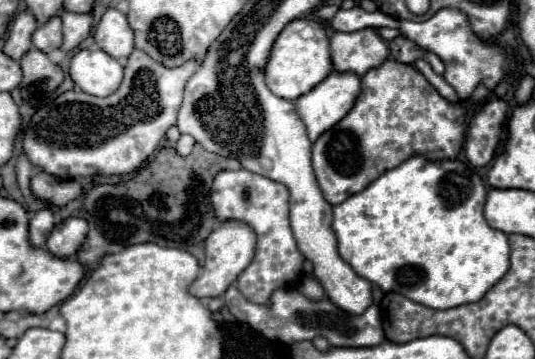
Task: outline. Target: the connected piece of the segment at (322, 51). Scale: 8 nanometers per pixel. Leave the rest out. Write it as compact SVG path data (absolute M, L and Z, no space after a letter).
M297 18L297 20L289 22L277 36L263 72L265 72L267 88L279 98L295 100L301 94L307 94L309 90L313 90L331 72L329 38L327 38L323 26L315 20L309 22L305 18Z

